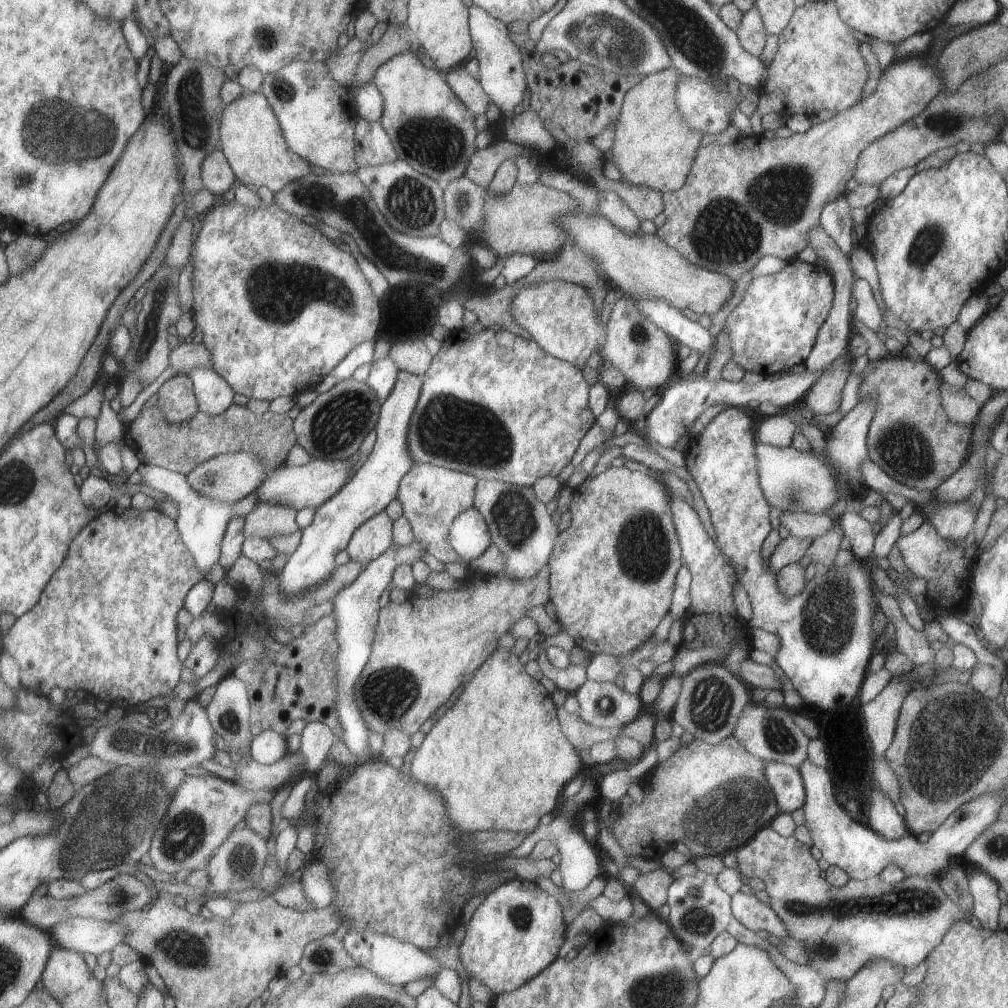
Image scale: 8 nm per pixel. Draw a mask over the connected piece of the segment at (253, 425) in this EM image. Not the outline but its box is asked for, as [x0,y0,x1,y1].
[123,403,296,475]

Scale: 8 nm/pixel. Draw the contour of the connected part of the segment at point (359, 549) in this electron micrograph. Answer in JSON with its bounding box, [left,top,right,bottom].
[346,511,394,567]

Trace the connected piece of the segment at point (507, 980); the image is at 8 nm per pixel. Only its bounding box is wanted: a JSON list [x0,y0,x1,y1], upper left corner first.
[460,878,567,995]

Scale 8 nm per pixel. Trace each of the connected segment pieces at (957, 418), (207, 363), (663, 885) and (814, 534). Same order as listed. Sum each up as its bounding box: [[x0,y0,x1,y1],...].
[[940,382,981,427],[170,340,214,375],[628,868,674,914],[775,512,837,538]]

